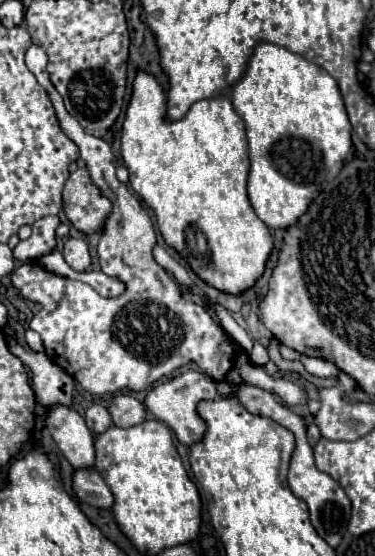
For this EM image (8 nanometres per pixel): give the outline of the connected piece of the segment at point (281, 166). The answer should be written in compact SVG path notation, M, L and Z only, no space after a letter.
M260 43L250 57L244 77L232 87L232 105L242 117L248 135L250 203L256 215L270 229L286 229L306 213L322 185L340 173L348 153L352 151L352 125L338 85L322 67L306 61L302 55L272 43Z

